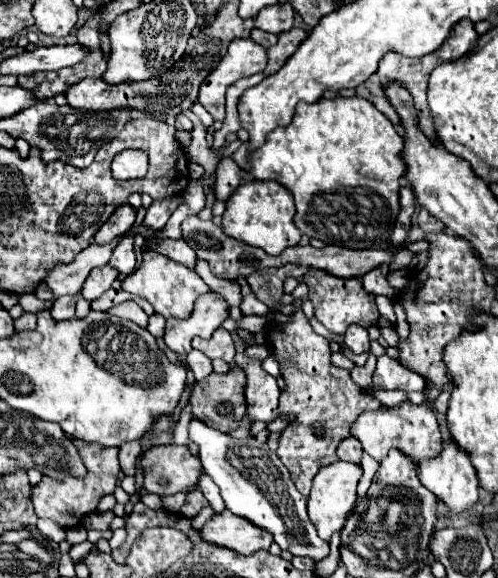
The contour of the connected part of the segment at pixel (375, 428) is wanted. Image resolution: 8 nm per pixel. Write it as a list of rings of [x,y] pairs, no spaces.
[[[406,401],[400,407],[366,411],[352,423],[352,435],[362,443],[362,449],[376,461],[382,461],[390,449],[400,449],[412,463],[420,463],[422,459],[436,457],[442,449],[440,429],[436,423],[436,415],[430,405],[412,405]]]

